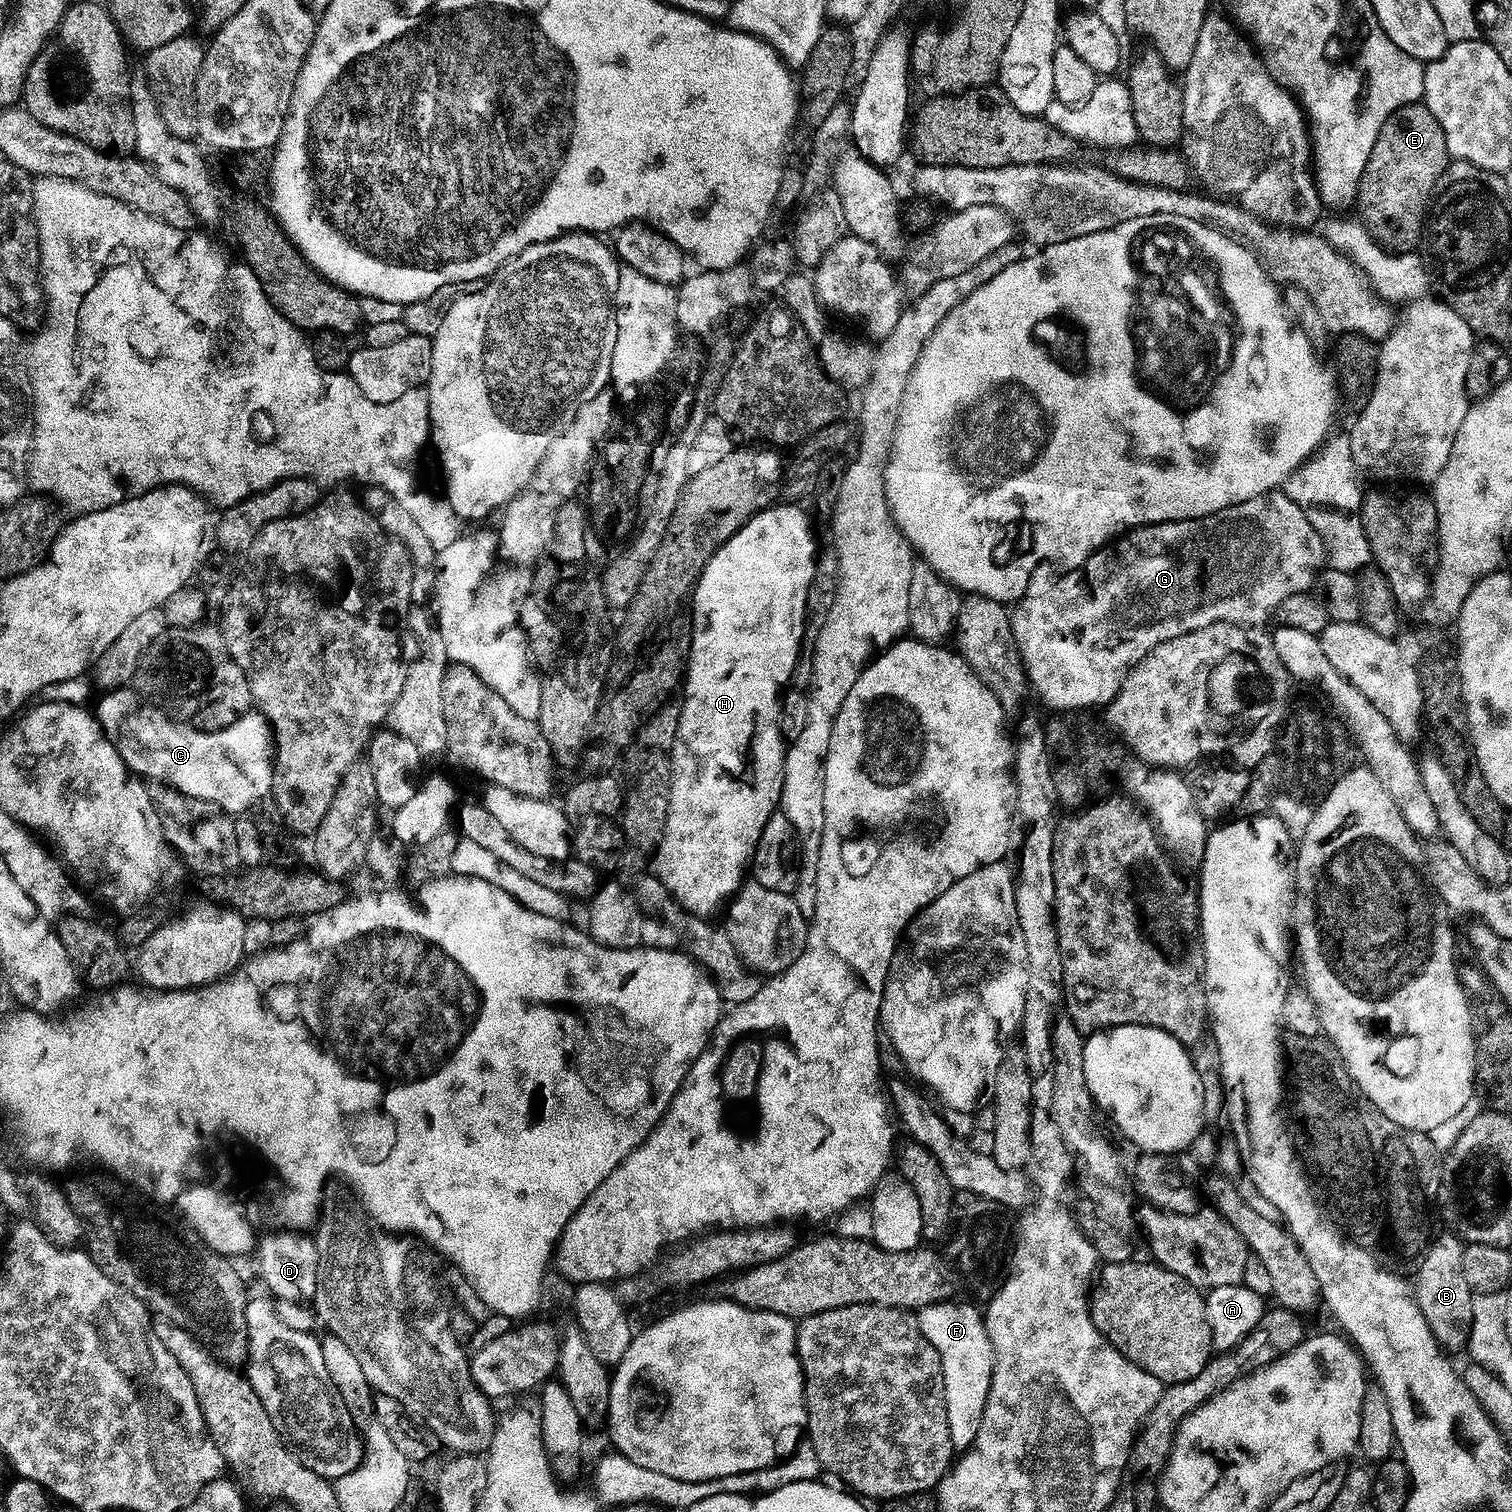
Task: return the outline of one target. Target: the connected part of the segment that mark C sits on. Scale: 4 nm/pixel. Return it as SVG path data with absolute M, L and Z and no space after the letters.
M131 687L118 688L104 694L100 705L94 708L100 727L118 750L125 764L137 777L149 776L152 780L165 780L179 795L189 796L214 804L229 814L248 814L255 804L266 801L272 794L276 766L274 763L274 737L267 718L253 710L234 722L234 726L220 732L202 732L184 722L177 722L162 708L144 699Z

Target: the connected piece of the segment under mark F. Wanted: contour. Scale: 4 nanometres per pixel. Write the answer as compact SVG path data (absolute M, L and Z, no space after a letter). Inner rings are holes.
M944 1301L919 1309L918 1319L922 1334L938 1350L946 1382L946 1410L950 1418L950 1438L953 1449L967 1450L976 1442L990 1386L994 1378L994 1346L990 1342L985 1317L972 1306L962 1306L955 1301Z

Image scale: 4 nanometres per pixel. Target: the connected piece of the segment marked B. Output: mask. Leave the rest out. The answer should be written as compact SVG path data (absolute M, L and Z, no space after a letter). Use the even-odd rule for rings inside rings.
M1437 1235L1430 1254L1425 1258L1414 1276L1414 1291L1427 1324L1439 1343L1449 1351L1462 1349L1469 1341L1473 1320L1474 1293L1466 1282L1466 1247L1459 1235ZM1416 1279L1416 1280L1415 1280Z

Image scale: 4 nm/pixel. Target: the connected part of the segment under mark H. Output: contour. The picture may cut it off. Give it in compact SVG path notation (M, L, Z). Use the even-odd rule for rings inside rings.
M773 506L757 514L738 534L734 534L734 538L727 540L712 555L712 561L704 568L700 581L696 583L694 597L690 602L693 604L693 608L690 608L693 624L692 652L687 660L686 679L682 684L684 702L682 701L680 709L680 729L677 732L676 748L672 754L673 780L668 821L661 846L654 852L654 858L656 858L654 875L662 882L662 886L666 886L668 893L688 912L705 918L715 917L715 912L720 907L721 911L744 887L752 856L762 838L762 830L766 830L766 822L770 822L772 815L780 808L780 799L784 789L784 763L788 753L786 741L780 729L780 706L786 689L792 683L796 664L800 660L802 641L806 635L808 592L817 579L818 573L816 573L816 536L812 533L812 524L808 521L807 514L800 509L803 507L780 507Z

